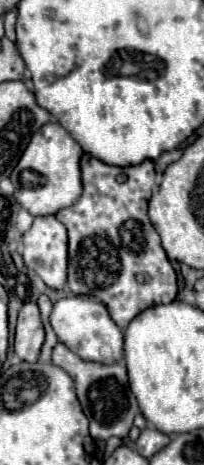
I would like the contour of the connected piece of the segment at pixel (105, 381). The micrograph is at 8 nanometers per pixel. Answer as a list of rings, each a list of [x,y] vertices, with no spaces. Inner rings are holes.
[[[57,343],[53,347],[51,361],[53,361],[53,365],[67,371],[69,377],[73,379],[77,399],[83,407],[83,413],[89,419],[91,437],[93,439],[103,439],[103,441],[107,441],[109,437],[125,439],[129,435],[129,429],[133,427],[133,417],[139,411],[137,401],[135,401],[133,393],[129,391],[125,363],[119,361],[119,363],[105,365],[105,363],[95,363],[95,361],[83,361],[79,355],[69,351],[63,343]]]

